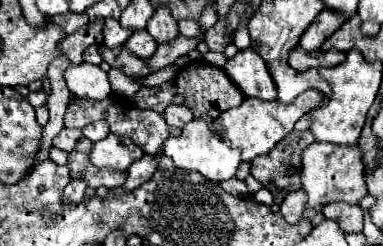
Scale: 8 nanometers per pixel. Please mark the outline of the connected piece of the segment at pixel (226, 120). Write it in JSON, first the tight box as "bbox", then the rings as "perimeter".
{"bbox":[215,90,323,162],"perimeter":[[[319,90],[303,92],[291,104],[281,104],[279,100],[263,102],[259,98],[245,98],[241,106],[221,112],[219,118],[215,120],[215,128],[217,130],[223,128],[223,134],[231,140],[233,148],[241,148],[243,150],[243,160],[251,162],[255,156],[267,154],[279,140],[283,140],[293,130],[295,122],[303,114],[319,108],[321,102],[323,102],[323,94]]]}

